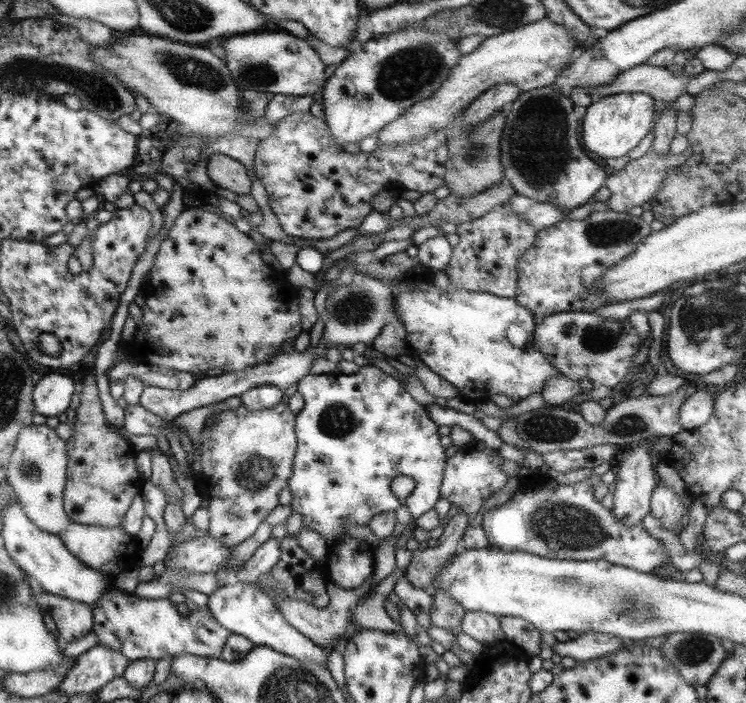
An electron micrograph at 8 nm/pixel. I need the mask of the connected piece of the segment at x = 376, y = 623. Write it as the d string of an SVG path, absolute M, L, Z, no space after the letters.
M394 570L390 576L378 584L374 584L370 596L366 601L357 604L352 610L353 620L358 631L370 629L387 633L404 633L400 623L394 621L384 608L384 599L393 598L393 589L400 578L405 577L405 570Z

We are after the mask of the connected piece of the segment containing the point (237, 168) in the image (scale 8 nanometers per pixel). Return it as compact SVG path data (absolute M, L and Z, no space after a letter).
M217 152L210 155L207 171L216 186L240 196L250 196L250 177L240 161Z

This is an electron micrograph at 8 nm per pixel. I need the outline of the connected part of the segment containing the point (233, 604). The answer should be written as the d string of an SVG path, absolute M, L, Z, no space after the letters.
M238 582L234 586L221 586L210 593L208 609L218 624L231 633L240 634L251 640L254 645L269 646L283 655L288 655L306 663L320 663L327 667L328 653L316 643L306 638L296 628L290 626L277 610L268 595L262 593L256 584Z

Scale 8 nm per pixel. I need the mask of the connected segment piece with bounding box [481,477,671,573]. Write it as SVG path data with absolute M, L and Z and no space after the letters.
M520 478L520 489L516 491L514 497L499 507L494 507L485 512L481 525L483 526L484 532L486 533L487 540L489 541L490 547L498 548L501 552L530 552L531 554L540 556L541 558L558 559L558 560L606 560L611 564L626 566L632 568L637 572L652 573L652 571L658 567L662 567L665 563L670 563L668 550L663 546L662 541L658 541L656 538L651 538L648 531L644 528L641 522L632 525L624 525L622 521L618 521L612 510L604 507L596 497L594 497L595 487L592 485L590 479L584 479L574 485L556 483L556 487L552 489L544 489L541 479L535 478Z

